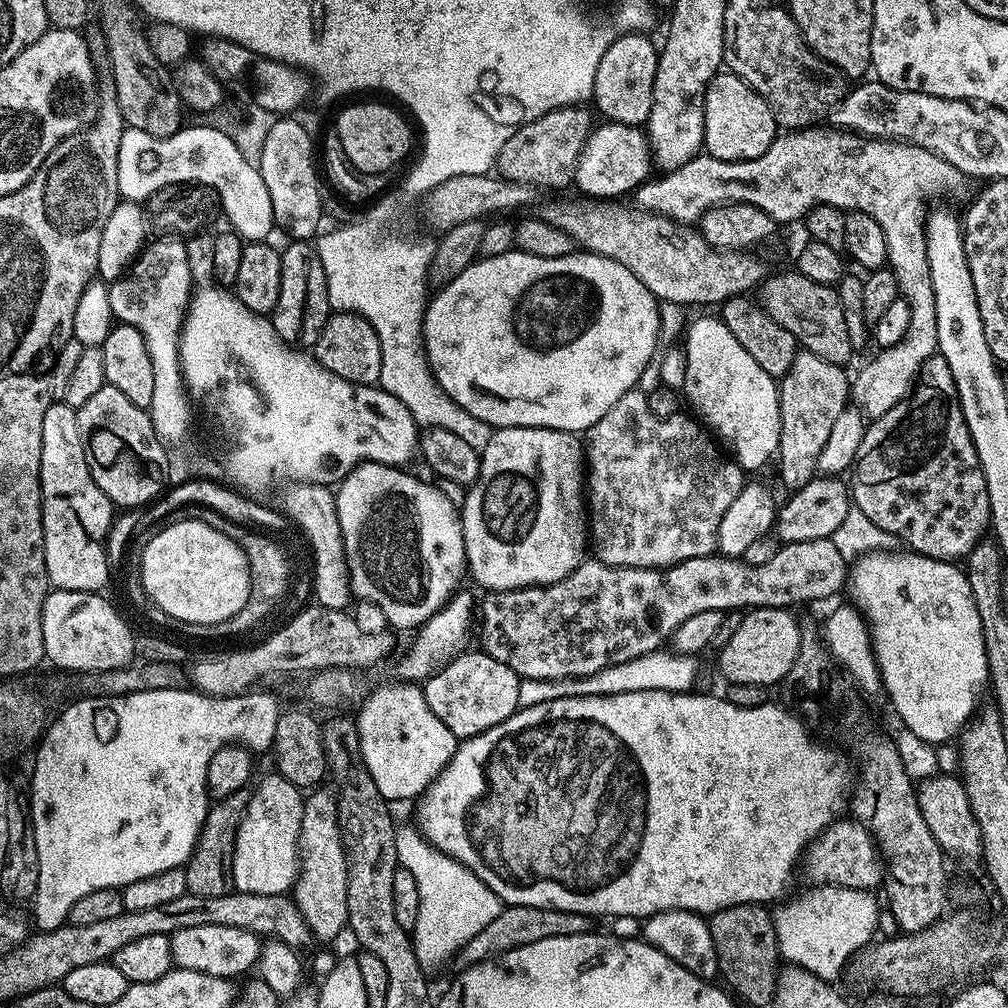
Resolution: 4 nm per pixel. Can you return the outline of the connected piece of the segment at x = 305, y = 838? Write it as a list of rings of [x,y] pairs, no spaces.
[[[312,790],[307,793],[302,810],[302,826],[298,834],[296,851],[298,871],[294,883],[294,899],[302,918],[303,927],[312,931],[320,942],[332,942],[340,931],[348,928],[348,863],[344,858],[344,842],[340,839],[340,826],[336,817],[336,798],[331,791]]]

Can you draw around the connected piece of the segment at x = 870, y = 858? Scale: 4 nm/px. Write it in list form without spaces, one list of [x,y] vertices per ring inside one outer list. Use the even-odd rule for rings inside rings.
[[[855,819],[839,820],[829,824],[808,844],[803,853],[802,866],[804,862],[804,872],[808,875],[809,885],[876,890],[879,884],[881,887],[886,870],[878,857],[871,833],[863,823]]]

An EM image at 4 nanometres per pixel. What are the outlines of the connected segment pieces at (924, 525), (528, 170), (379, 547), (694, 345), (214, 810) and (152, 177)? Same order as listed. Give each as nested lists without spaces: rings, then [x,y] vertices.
[[[939,354],[931,356],[930,359],[927,360],[926,363],[922,367],[920,367],[920,374],[919,377],[912,389],[911,392],[908,393],[907,398],[904,400],[898,401],[897,404],[894,405],[892,409],[889,410],[886,414],[882,414],[881,416],[875,417],[865,427],[864,429],[864,437],[862,438],[862,446],[858,446],[858,454],[856,455],[856,463],[852,465],[850,469],[850,477],[852,476],[852,480],[850,479],[850,500],[855,507],[858,507],[862,510],[862,514],[866,514],[866,518],[870,518],[870,522],[874,522],[874,526],[878,526],[881,528],[884,533],[886,533],[889,537],[897,536],[900,540],[905,540],[907,547],[911,549],[911,551],[919,552],[921,556],[929,556],[930,558],[934,558],[935,560],[947,560],[949,562],[956,562],[960,559],[967,557],[968,553],[972,551],[973,548],[976,547],[977,544],[981,543],[985,539],[984,531],[989,531],[990,528],[990,521],[992,518],[992,506],[991,506],[991,500],[990,500],[990,494],[988,493],[988,482],[986,478],[984,477],[984,467],[980,464],[980,458],[979,454],[976,452],[976,446],[975,443],[972,441],[972,434],[970,430],[968,429],[968,422],[966,418],[964,417],[964,410],[963,406],[960,405],[960,394],[958,390],[956,389],[956,382],[954,380],[954,374],[950,370],[950,366],[946,362],[946,358],[944,356],[941,356]]]
[[[584,106],[555,108],[522,126],[512,135],[510,142],[502,146],[494,165],[495,171],[512,184],[528,184],[537,190],[571,185],[576,179],[578,158],[594,127],[593,113],[586,109]]]
[[[357,464],[334,492],[338,522],[341,523],[342,536],[347,544],[345,558],[351,572],[355,599],[376,599],[393,629],[415,629],[425,624],[456,595],[461,587],[460,579],[466,576],[464,525],[457,505],[452,504],[435,483],[427,484],[404,471],[408,470],[387,464]]]
[[[700,316],[687,325],[686,376],[682,392],[687,403],[688,400],[692,403],[691,411],[709,429],[716,428],[715,435],[732,447],[731,455],[741,468],[760,468],[771,456],[773,459],[777,455],[780,447],[778,384],[742,350],[738,338],[730,334],[723,320],[712,316]]]
[[[248,790],[235,792],[226,798],[215,801],[209,807],[204,825],[201,826],[200,833],[196,838],[196,845],[188,855],[187,864],[183,865],[186,886],[191,895],[202,898],[218,898],[218,894],[233,891],[232,863],[234,862],[236,835],[251,797],[252,793]]]
[[[185,125],[166,139],[127,127],[118,152],[118,186],[121,197],[142,202],[151,199],[158,189],[176,184],[176,178],[182,178],[186,183],[195,183],[198,176],[204,176],[206,170],[206,164],[202,162],[202,152],[238,154],[240,150],[228,132],[226,134],[214,126]]]

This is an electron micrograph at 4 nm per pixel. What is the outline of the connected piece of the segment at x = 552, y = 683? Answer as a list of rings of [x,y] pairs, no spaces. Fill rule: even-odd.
[[[660,651],[647,652],[644,656],[630,658],[624,662],[611,664],[601,669],[591,678],[559,678],[557,680],[521,679],[518,686],[520,708],[539,709],[539,704],[547,705],[554,698],[563,696],[613,696],[634,690],[666,690],[667,692],[686,692],[693,686],[696,676],[696,664],[693,655],[675,654]],[[662,657],[662,660],[660,658]]]

